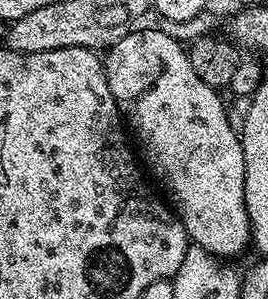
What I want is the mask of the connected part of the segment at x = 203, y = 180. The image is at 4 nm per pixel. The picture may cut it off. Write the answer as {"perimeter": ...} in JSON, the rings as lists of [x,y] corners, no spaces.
{"perimeter":[[[137,28],[133,30],[132,33],[128,34],[125,38],[123,38],[122,40],[118,40],[118,44],[114,44],[113,46],[108,47],[106,51],[106,57],[103,59],[103,63],[104,71],[106,72],[106,76],[108,77],[108,83],[110,84],[110,92],[114,96],[117,108],[120,109],[123,121],[127,123],[127,125],[130,127],[131,133],[134,135],[134,138],[134,133],[136,133],[137,139],[135,138],[135,141],[138,143],[138,146],[138,141],[140,141],[140,146],[142,149],[144,149],[144,158],[146,161],[148,161],[149,168],[152,169],[153,175],[151,174],[151,177],[153,179],[155,179],[154,177],[156,177],[157,180],[160,181],[161,188],[164,189],[166,193],[168,193],[168,195],[166,195],[167,201],[170,203],[176,217],[184,223],[184,230],[188,233],[189,239],[191,239],[191,241],[195,243],[195,245],[201,246],[207,254],[215,254],[216,257],[221,260],[232,260],[232,257],[234,257],[235,254],[242,253],[243,250],[247,248],[247,246],[250,246],[250,243],[252,242],[252,225],[250,224],[250,220],[248,219],[248,209],[246,208],[246,204],[244,203],[244,144],[241,135],[238,133],[237,127],[236,130],[234,127],[232,127],[232,122],[230,119],[228,119],[227,112],[224,111],[223,100],[220,99],[218,95],[216,95],[219,94],[217,87],[211,86],[210,84],[206,84],[204,81],[202,81],[201,78],[199,78],[198,76],[198,72],[194,72],[194,68],[190,64],[187,49],[185,49],[185,47],[181,44],[180,41],[178,41],[177,38],[171,38],[170,36],[166,36],[166,32],[162,32],[158,28],[152,28],[152,30],[143,30],[143,28]]]}

